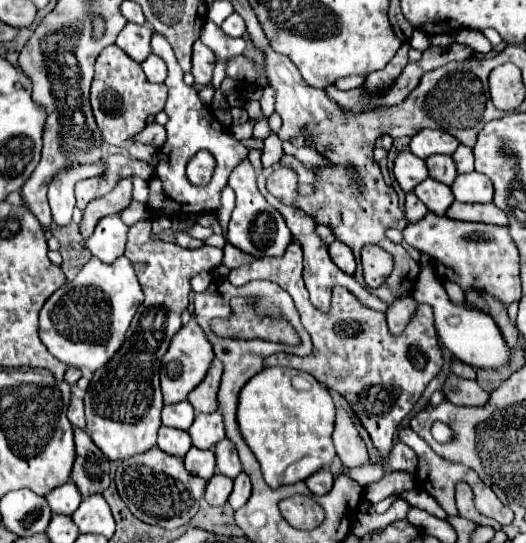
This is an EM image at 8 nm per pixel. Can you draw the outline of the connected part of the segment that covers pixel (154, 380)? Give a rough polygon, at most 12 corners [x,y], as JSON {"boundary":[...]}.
{"boundary":[[129,229],[145,301],[85,391],[87,435],[107,459],[155,447],[159,367],[191,279],[223,249]]}

